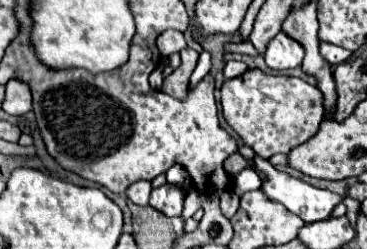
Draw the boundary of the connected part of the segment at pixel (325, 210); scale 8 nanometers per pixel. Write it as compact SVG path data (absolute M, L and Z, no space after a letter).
M256 157L258 171L264 175L260 191L276 203L282 203L288 211L298 215L306 223L322 221L330 217L334 205L342 201L340 195L312 187L310 183L274 169L266 159Z

